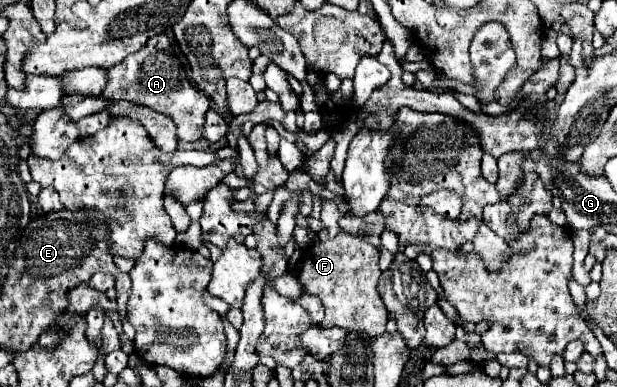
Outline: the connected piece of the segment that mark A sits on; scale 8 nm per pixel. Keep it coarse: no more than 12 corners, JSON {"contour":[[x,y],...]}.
{"contour":[[166,33],[106,69],[106,99],[172,117],[200,139],[210,99]]}

